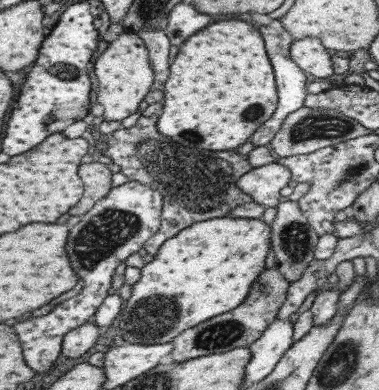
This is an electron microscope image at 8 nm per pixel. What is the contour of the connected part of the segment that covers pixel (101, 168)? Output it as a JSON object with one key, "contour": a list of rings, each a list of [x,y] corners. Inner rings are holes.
{"contour":[[[91,162],[83,164],[82,178],[85,182],[85,196],[79,202],[79,208],[71,208],[71,216],[83,216],[96,207],[96,204],[106,199],[113,187],[113,170],[107,164]]]}

